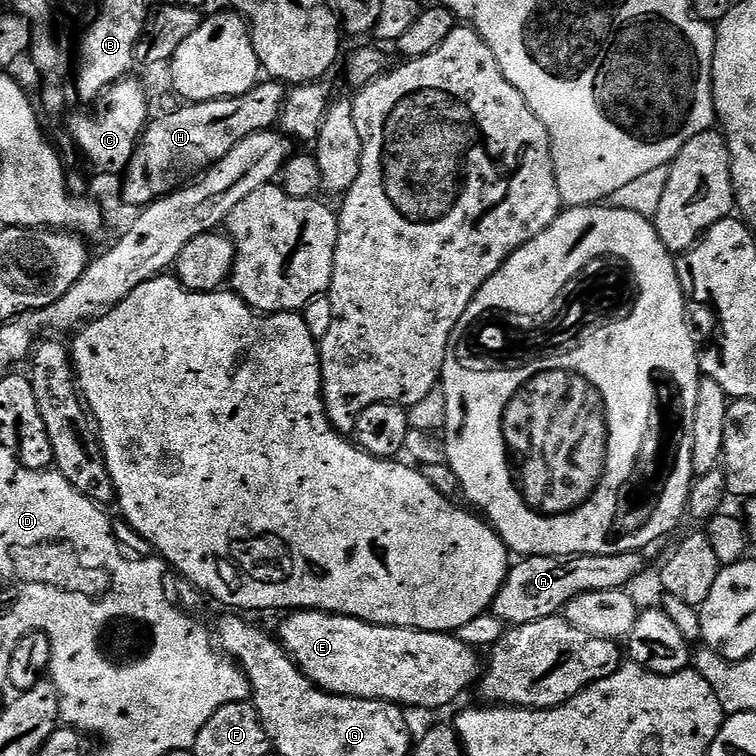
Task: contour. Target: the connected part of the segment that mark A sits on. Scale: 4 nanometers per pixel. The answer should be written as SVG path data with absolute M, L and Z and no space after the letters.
M617 550L614 554L601 556L526 556L517 559L509 567L502 590L494 598L490 611L508 626L550 618L563 613L570 598L578 598L578 594L627 589L628 583L644 568L644 560L640 556L643 555L639 551Z

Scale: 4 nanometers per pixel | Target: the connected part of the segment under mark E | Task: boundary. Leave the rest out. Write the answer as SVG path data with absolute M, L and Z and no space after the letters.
M296 610L280 624L278 639L288 651L292 661L304 671L304 675L316 685L317 688L324 689L325 692L333 692L336 696L353 696L354 698L366 698L367 700L389 700L391 704L399 704L405 709L411 708L444 708L447 704L452 704L468 687L475 685L482 675L482 656L477 649L471 648L466 642L460 640L459 635L447 632L419 632L413 628L387 628L377 624L367 624L358 618L349 616L335 616L333 612L309 612L307 610Z

